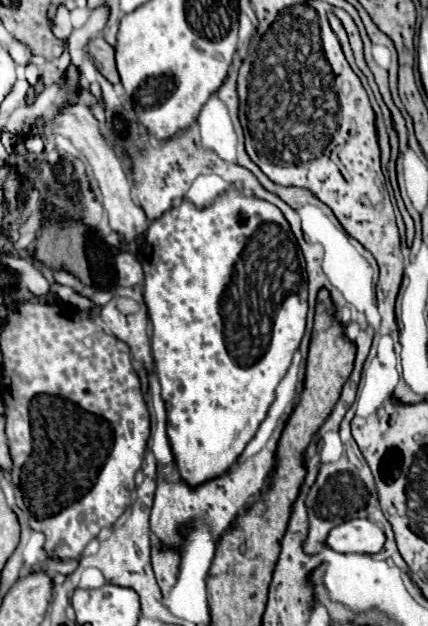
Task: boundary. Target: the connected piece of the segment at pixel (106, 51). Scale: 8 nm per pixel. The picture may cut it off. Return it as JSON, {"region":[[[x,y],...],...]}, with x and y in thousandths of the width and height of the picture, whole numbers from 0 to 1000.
{"region":[[[229,59],[229,62],[210,62],[206,85],[215,88],[215,97],[229,107],[229,113],[257,133],[276,136],[280,123],[276,123],[276,110],[271,110],[271,94],[266,94],[266,75],[257,69],[248,69],[238,59]]]}

